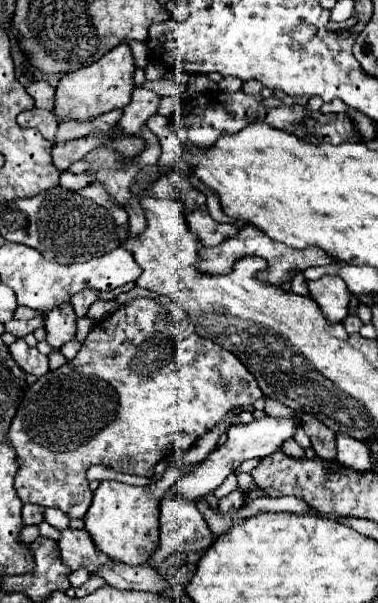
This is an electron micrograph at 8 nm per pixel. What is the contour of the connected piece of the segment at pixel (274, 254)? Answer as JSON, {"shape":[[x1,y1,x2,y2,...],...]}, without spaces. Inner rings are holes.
{"shape":[[247,224,243,226,235,238,225,240,223,244,215,246,215,248,199,248,199,256,201,260,195,264,195,268,203,274,227,274,231,272,233,264,237,258,243,256,259,256,263,260,267,260,267,268,259,274,259,280,267,280,269,284,281,286,289,280,293,280,295,272,303,272,311,266,327,266,331,264,331,258,321,250,321,248,303,248,303,250,295,250,295,248,287,248,285,244,279,244,275,240,271,240,263,230]]}

